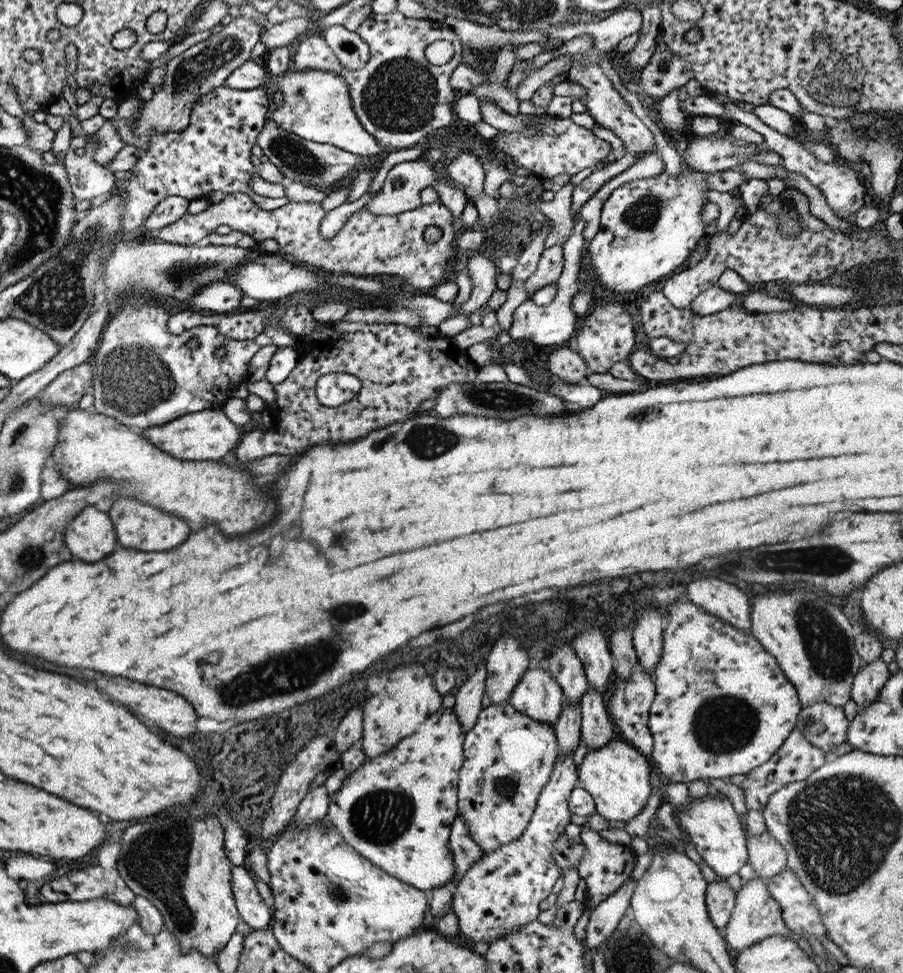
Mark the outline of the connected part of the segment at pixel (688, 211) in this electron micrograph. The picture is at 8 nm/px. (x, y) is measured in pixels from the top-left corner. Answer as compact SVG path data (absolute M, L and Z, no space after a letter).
M681 165L676 177L662 170L656 176L625 182L611 191L601 207L599 228L585 245L584 256L589 258L589 272L595 276L593 282L614 294L628 294L671 274L689 256L699 238L711 230L701 221L701 207L708 202L704 194L708 190L707 177L706 172Z

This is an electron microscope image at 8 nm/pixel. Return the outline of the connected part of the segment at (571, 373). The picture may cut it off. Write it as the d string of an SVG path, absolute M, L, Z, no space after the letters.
M571 344L559 347L547 356L549 374L569 384L584 383L588 373L587 365L581 358L580 353L574 351Z

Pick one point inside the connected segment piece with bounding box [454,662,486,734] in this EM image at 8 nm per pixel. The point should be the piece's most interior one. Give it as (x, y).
(466, 704)

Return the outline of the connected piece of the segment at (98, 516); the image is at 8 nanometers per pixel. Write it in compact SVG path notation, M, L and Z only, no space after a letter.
M93 505L82 508L64 530L64 544L73 558L97 562L118 546L110 518Z

